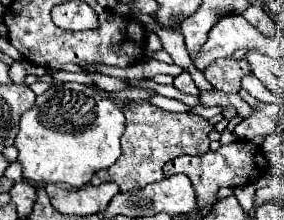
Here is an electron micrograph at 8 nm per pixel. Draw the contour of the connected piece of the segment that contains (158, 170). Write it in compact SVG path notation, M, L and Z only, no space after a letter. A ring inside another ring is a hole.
M147 101L129 103L123 109L123 113L125 113L125 133L121 137L123 153L117 159L117 163L95 173L91 179L91 185L113 181L119 185L121 191L141 189L149 183L163 179L163 165L169 159L175 159L181 155L201 155L209 151L207 135L213 129L213 125L195 113L169 113Z

